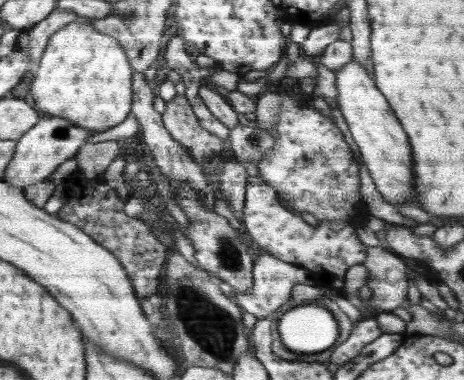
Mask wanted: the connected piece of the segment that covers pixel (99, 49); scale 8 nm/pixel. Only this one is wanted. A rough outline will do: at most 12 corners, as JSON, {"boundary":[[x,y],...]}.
{"boundary":[[79,18],[33,69],[33,105],[93,134],[131,114],[118,40]]}

